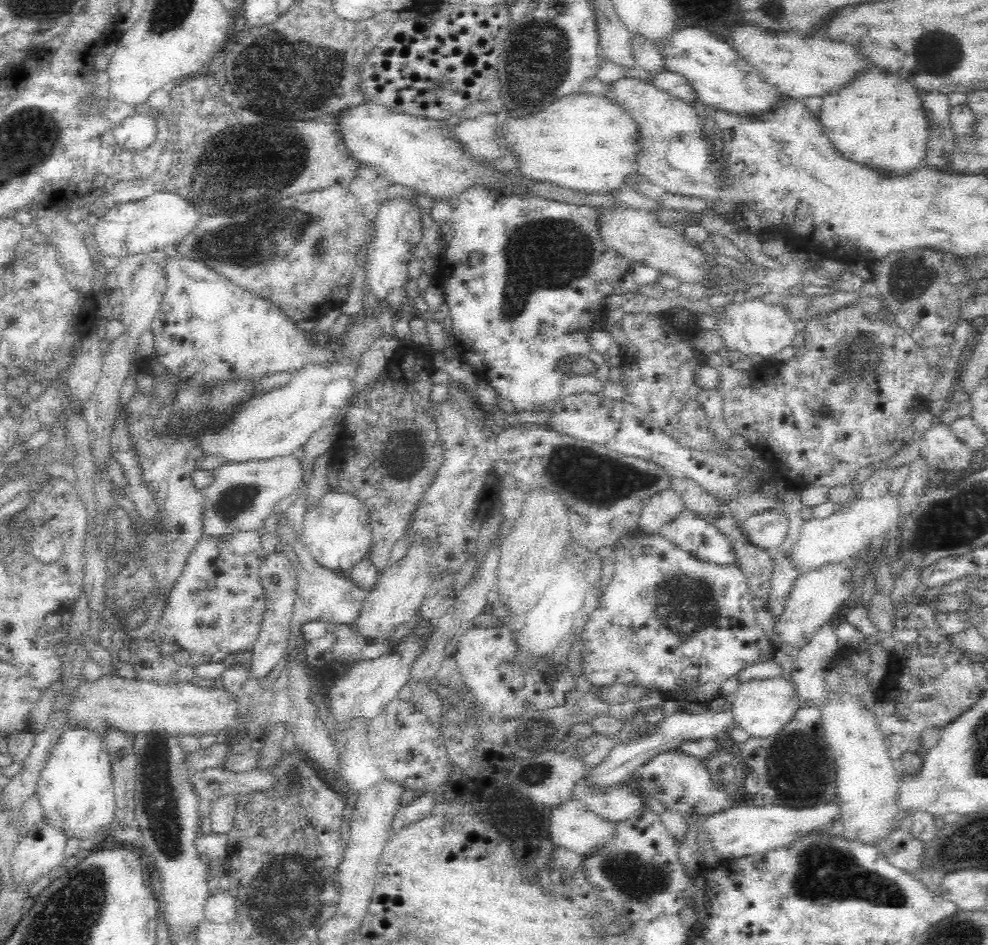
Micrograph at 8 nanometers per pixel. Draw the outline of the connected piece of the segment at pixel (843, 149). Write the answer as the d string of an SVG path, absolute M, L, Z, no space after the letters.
M879 70L862 72L841 91L813 103L825 136L848 160L866 165L890 178L908 175L924 166L928 150L929 121L916 88L908 81Z

